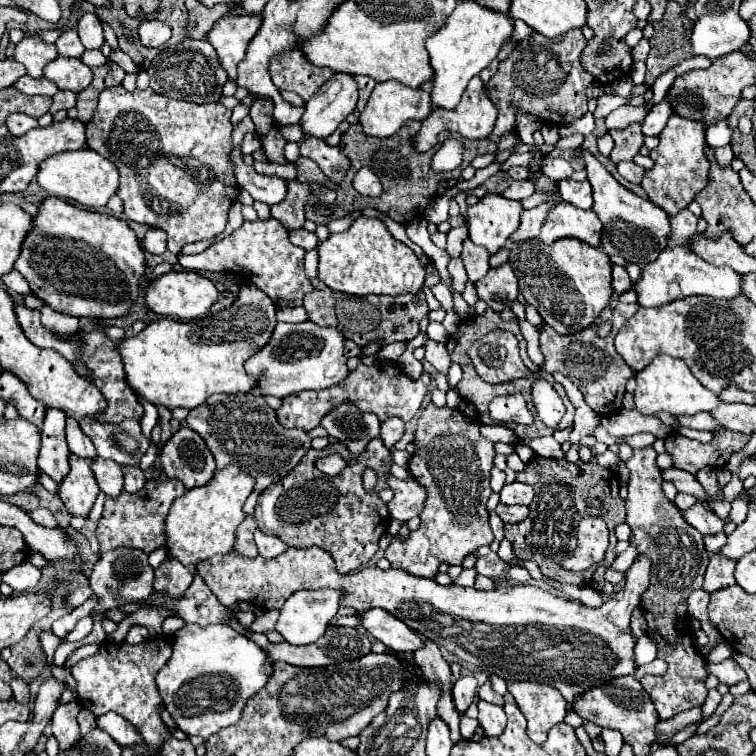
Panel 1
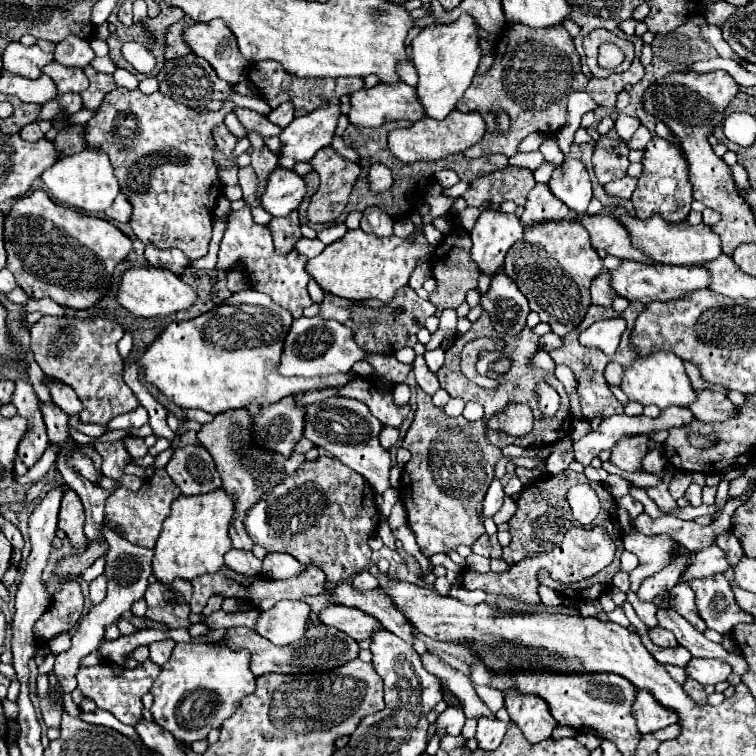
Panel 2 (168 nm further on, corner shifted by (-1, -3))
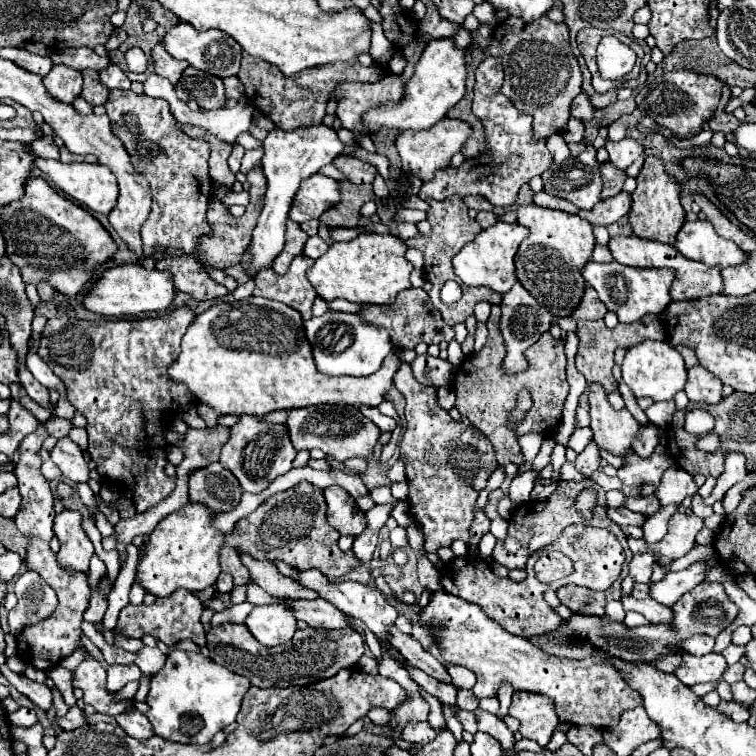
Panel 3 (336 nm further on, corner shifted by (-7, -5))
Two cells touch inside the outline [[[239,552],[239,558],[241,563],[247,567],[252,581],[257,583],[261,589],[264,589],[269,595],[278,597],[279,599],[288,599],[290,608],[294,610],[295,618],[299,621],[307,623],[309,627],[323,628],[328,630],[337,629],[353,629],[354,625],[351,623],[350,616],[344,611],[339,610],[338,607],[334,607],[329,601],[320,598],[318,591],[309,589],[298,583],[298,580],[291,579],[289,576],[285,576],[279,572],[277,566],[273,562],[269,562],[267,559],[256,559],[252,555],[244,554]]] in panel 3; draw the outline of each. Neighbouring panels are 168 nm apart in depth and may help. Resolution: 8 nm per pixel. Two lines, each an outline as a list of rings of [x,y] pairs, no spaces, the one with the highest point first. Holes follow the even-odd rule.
[[[239,552],[241,563],[247,567],[252,581],[257,583],[269,595],[279,599],[292,600],[315,600],[319,599],[318,591],[309,589],[279,572],[277,566],[267,559],[256,559],[252,555]]]
[[[323,598],[315,600],[292,600],[290,608],[294,610],[295,618],[307,623],[309,627],[328,630],[353,629],[350,616],[334,607]]]

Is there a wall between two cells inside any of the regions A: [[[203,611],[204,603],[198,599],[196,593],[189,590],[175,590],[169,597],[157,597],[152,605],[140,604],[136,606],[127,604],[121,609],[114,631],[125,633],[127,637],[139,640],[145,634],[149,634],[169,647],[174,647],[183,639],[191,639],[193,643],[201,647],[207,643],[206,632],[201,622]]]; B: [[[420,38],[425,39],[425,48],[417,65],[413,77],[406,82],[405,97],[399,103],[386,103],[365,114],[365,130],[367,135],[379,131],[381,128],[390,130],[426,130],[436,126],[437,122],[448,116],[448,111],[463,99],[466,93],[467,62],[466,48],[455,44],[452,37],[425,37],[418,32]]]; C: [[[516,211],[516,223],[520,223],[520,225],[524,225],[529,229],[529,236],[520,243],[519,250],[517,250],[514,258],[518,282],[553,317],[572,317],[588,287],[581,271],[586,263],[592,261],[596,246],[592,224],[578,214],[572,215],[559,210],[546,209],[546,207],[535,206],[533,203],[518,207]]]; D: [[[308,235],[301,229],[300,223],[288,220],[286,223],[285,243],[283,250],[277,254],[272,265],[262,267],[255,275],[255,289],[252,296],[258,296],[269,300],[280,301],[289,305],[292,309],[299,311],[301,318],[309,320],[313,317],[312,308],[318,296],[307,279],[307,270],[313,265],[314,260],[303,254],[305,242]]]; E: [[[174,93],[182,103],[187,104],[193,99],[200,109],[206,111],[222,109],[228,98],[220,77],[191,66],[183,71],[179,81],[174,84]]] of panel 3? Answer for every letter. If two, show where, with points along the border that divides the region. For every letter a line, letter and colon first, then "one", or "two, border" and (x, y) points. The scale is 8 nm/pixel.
A: one
B: one
C: one
D: two, border (302, 254), (300, 253), (282, 274), (275, 271), (272, 265)
E: one

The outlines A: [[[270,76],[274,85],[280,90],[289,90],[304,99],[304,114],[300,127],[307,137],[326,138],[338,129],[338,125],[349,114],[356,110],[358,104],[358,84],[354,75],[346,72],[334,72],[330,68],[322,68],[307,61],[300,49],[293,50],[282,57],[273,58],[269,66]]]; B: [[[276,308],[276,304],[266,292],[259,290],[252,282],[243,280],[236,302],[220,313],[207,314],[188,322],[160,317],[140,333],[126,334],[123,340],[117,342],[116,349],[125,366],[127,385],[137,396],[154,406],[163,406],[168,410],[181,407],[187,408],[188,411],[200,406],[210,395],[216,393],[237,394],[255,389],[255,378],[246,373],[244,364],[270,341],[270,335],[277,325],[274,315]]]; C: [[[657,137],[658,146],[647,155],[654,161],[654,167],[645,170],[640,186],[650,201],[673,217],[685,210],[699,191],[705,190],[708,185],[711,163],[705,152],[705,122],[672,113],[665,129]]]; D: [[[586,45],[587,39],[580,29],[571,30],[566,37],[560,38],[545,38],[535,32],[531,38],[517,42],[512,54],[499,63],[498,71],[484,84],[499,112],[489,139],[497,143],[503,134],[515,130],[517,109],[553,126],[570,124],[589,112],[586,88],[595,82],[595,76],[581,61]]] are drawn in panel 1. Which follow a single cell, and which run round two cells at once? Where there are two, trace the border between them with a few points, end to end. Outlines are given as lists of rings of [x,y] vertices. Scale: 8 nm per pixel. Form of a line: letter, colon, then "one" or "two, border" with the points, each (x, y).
A: two, border (335, 73), (320, 87), (305, 101)
B: one
C: one
D: one

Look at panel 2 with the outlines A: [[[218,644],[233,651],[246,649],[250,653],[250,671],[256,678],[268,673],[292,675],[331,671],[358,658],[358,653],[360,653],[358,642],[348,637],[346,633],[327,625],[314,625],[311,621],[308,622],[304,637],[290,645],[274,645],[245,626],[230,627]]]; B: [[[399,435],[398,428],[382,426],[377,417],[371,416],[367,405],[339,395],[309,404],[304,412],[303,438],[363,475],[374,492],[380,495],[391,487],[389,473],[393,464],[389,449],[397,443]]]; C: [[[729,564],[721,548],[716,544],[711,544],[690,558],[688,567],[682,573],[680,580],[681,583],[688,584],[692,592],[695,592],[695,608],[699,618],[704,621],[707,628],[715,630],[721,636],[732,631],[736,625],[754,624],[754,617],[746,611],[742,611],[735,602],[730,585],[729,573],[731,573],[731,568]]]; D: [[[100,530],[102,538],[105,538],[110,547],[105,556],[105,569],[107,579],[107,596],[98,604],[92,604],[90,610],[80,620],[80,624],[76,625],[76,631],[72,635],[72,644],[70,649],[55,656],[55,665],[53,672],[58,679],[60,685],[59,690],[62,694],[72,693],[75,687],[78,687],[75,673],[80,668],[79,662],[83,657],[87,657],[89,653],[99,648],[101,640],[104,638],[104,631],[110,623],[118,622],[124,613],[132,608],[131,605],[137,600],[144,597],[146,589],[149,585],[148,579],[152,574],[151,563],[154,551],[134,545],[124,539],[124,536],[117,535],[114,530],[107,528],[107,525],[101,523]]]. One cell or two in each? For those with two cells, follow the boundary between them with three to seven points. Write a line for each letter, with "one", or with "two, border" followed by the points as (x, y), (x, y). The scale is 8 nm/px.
A: one
B: two, border (382, 426), (378, 433), (378, 442), (388, 450)
C: two, border (728, 575), (717, 572), (711, 576), (694, 579), (687, 583)
D: one

